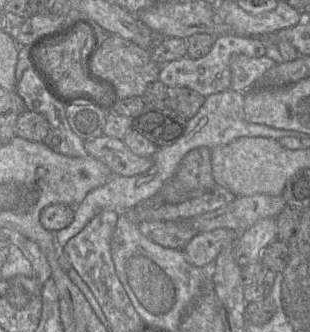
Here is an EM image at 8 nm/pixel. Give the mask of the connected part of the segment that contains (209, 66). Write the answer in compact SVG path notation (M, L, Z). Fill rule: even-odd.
M224 34L217 36L210 52L202 58L192 59L185 56L181 59L160 65L159 79L168 87L186 87L207 97L211 94L225 91L231 86L231 57L244 54L248 57L258 58L266 53L266 41L260 37L239 36Z

